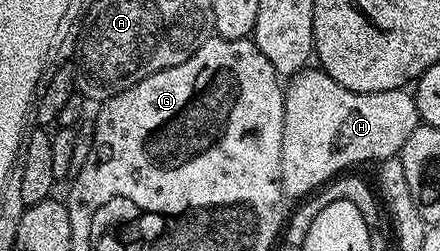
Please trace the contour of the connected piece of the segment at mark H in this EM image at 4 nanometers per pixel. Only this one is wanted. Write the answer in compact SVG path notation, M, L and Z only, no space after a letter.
M311 66L290 77L283 93L285 126L281 138L281 178L284 197L306 197L344 170L366 160L398 157L409 134L421 121L410 91L398 88L365 94L345 90L329 74Z

